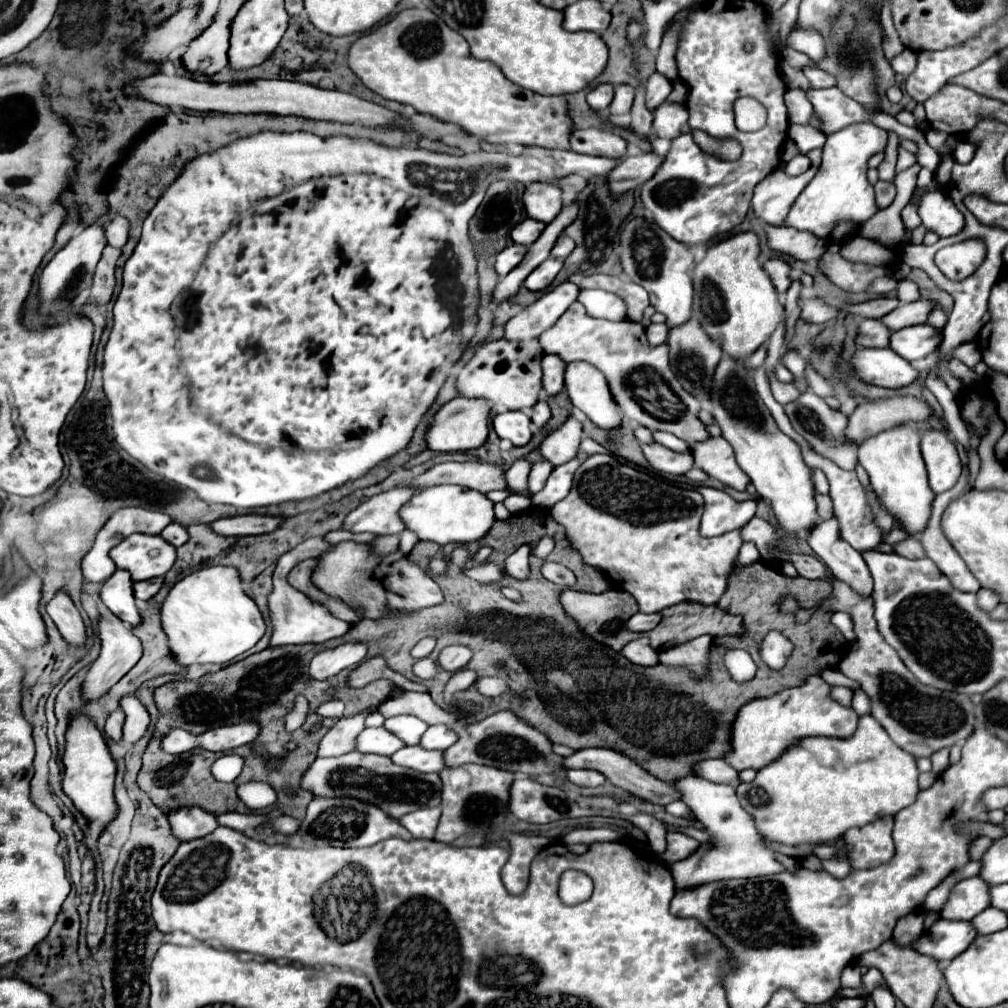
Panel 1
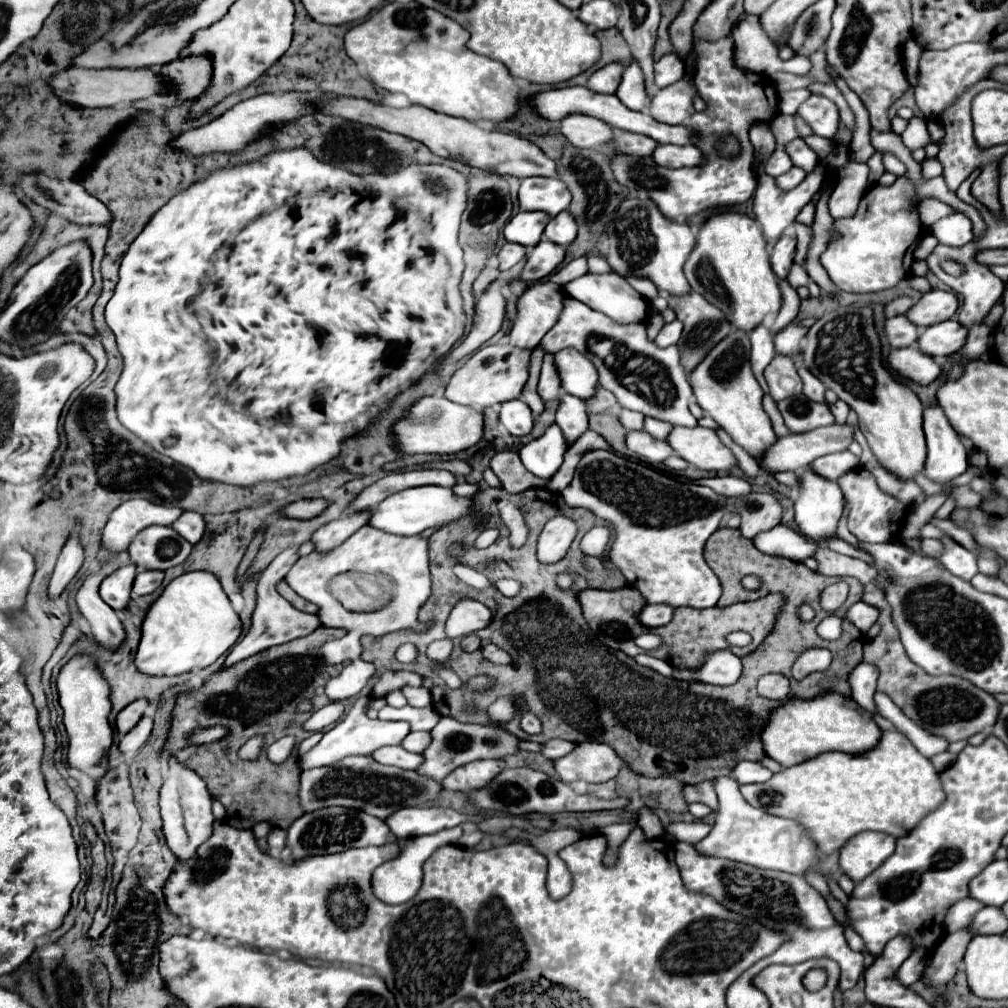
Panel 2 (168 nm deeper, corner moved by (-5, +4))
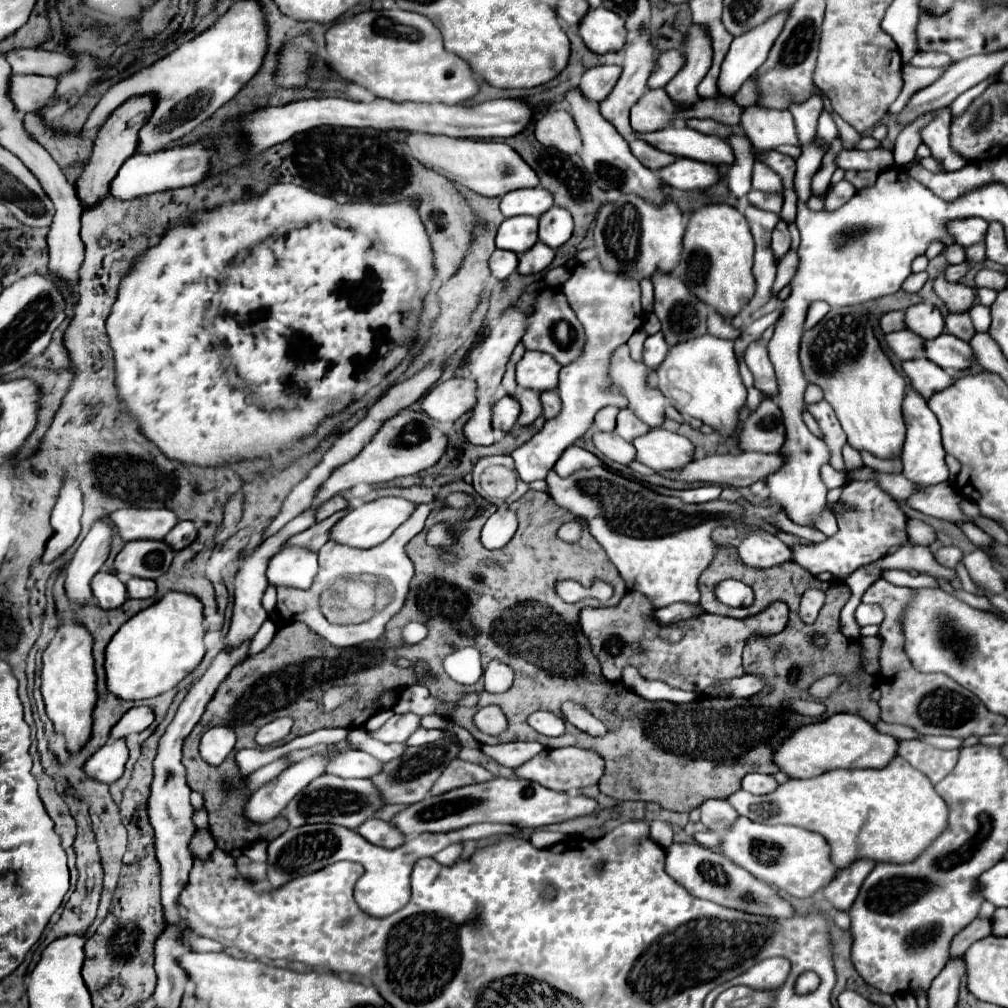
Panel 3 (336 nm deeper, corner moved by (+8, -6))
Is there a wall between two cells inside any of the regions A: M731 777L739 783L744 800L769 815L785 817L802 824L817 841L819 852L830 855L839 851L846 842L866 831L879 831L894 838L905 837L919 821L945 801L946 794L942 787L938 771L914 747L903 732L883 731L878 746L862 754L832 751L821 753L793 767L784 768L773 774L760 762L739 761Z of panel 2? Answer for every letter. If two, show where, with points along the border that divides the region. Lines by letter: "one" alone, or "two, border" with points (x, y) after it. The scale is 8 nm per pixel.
A: two, border (773, 776), (759, 783), (739, 784)

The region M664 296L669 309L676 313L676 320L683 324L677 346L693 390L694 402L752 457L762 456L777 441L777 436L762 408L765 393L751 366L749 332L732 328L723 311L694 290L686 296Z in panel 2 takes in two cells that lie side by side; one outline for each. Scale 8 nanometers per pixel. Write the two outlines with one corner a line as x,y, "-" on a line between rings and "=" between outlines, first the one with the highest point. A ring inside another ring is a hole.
690,290
686,296
669,296
669,294
664,294
664,296
668,300
669,309
673,309
676,313
676,320
683,324
683,330
677,342
682,366
687,372
693,371
714,345
729,336
732,326
719,307
711,304
703,295
695,293
694,290
=
732,328
729,336
714,345
693,371
687,372
687,377
693,390
694,402
752,457
762,456
777,441
768,414
762,408
765,393
751,366
749,332

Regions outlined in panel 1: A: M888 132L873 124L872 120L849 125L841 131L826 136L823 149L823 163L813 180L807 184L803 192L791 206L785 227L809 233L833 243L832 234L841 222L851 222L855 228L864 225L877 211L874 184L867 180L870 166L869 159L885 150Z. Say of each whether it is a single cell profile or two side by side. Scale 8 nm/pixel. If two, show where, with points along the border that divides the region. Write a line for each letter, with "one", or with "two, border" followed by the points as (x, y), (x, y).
A: one

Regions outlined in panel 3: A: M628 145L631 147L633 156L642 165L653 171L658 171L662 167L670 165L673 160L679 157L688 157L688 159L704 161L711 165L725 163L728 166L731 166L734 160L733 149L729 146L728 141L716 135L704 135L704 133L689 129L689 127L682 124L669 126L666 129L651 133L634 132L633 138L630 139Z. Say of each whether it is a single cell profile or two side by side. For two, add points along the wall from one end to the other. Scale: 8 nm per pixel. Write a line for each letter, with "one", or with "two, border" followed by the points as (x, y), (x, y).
A: two, border (633, 137), (644, 140), (652, 146), (669, 152), (676, 157)

